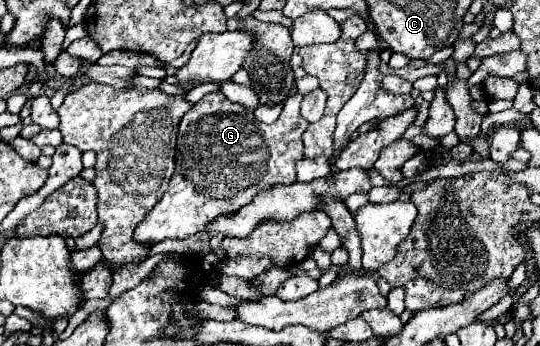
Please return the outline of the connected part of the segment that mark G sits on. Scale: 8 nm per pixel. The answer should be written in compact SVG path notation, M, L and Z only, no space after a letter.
M210 93L202 97L180 121L178 127L178 145L176 145L176 171L170 179L168 191L156 203L152 213L148 213L142 223L134 229L134 241L142 245L154 245L164 239L184 239L204 229L208 221L218 215L228 215L254 199L256 193L276 185L276 183L296 183L296 161L302 159L302 133L308 127L308 121L300 115L300 93L292 93L284 111L272 125L266 125L254 117L252 109L244 109L238 103L226 99L224 93Z

